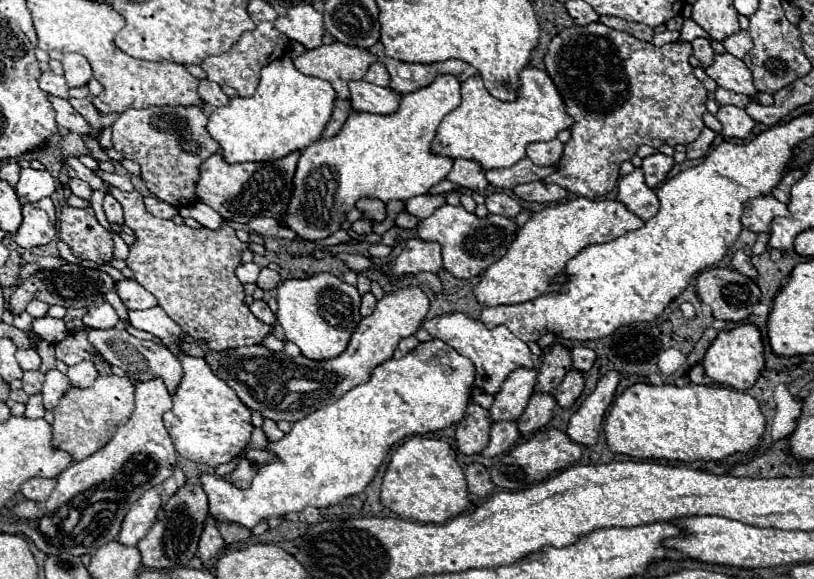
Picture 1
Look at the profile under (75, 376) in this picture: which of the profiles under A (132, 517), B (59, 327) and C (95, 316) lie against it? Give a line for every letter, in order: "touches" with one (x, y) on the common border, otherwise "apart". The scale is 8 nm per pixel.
A: apart
B: apart
C: apart

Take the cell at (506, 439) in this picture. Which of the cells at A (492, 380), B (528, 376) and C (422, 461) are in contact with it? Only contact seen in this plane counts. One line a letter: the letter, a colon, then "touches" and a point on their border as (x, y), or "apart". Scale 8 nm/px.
A: apart
B: touches (504, 420)
C: apart

